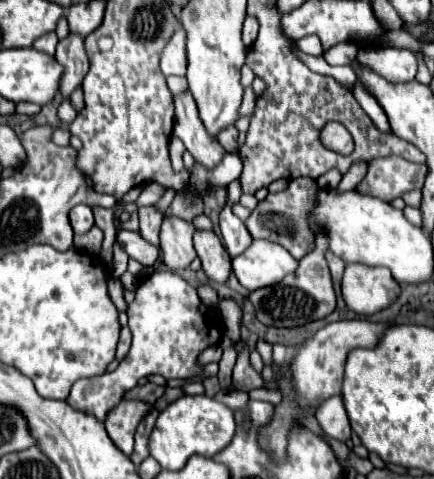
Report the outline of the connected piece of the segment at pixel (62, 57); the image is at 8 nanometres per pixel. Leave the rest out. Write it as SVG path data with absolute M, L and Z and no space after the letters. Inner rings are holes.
M68 33L68 37L62 39L56 47L56 59L60 61L60 65L64 65L60 93L64 99L68 99L70 93L78 85L82 85L82 79L88 73L88 55L84 49L84 37L78 33Z

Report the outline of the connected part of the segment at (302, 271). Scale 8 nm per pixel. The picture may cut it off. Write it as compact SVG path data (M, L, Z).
M316 233L314 251L310 251L304 259L300 259L300 265L296 273L288 275L282 283L258 289L250 293L250 301L256 309L256 317L270 327L298 327L306 325L318 319L324 319L336 309L336 293L330 279L330 269L324 259L324 253L328 249L328 237L324 233Z

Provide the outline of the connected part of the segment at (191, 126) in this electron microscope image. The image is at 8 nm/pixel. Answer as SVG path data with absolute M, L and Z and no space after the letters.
M190 91L174 97L176 117L174 117L174 135L180 137L194 157L194 161L206 169L214 169L226 155L224 147L206 131L200 123L196 101Z

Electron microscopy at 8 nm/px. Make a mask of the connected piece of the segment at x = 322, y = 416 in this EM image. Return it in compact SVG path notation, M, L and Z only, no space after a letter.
M340 395L328 397L316 409L316 419L330 437L334 437L338 441L348 441L350 439L350 421L348 421L344 401L342 401Z

